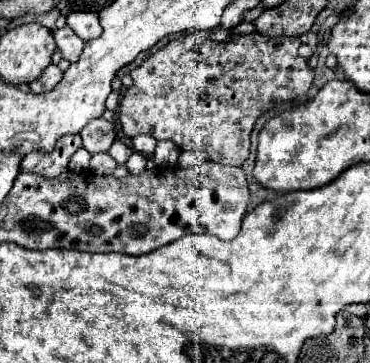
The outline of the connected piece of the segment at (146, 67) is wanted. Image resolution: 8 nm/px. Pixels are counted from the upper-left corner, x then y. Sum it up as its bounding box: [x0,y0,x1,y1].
[119,33,313,167]

